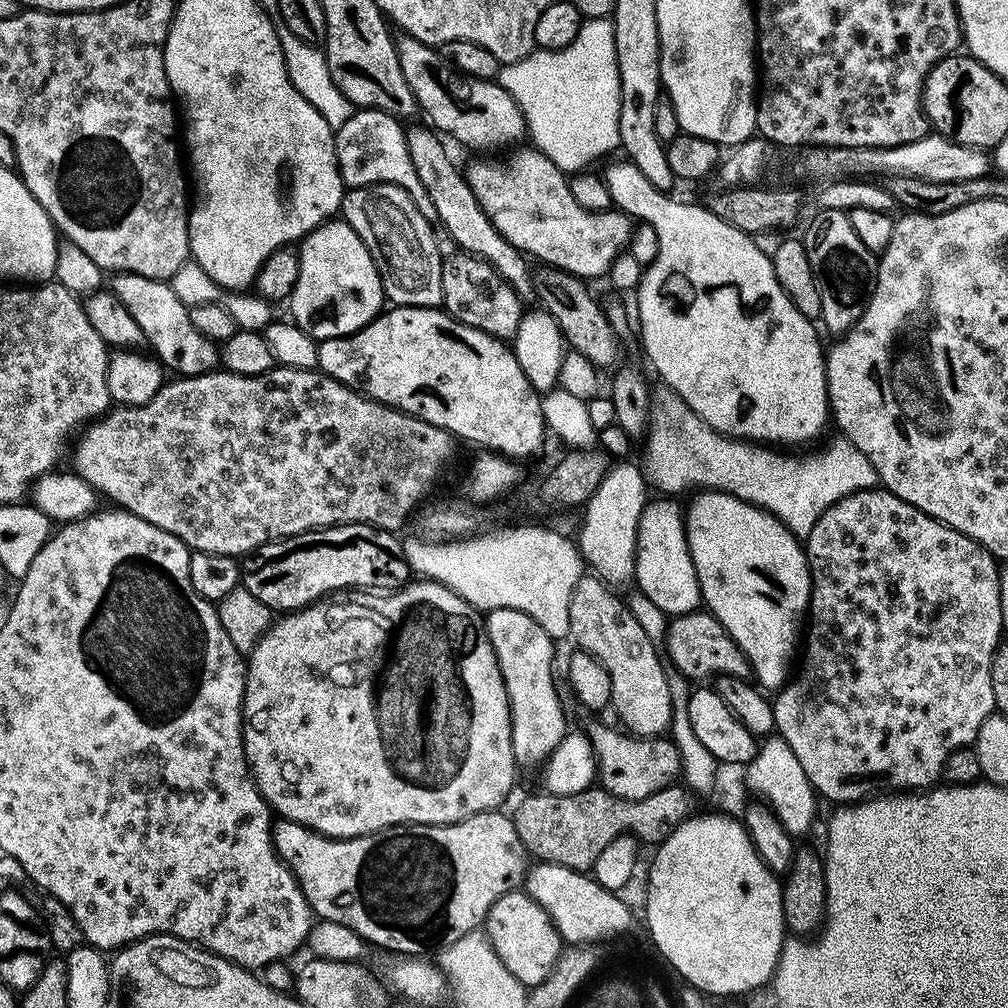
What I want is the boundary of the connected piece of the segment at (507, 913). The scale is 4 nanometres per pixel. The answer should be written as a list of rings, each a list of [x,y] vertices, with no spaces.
[[[523,890],[502,894],[502,898],[498,898],[494,906],[490,906],[482,931],[487,936],[494,954],[502,960],[502,966],[506,966],[506,970],[510,970],[510,974],[514,974],[514,978],[518,978],[518,982],[522,982],[528,990],[546,982],[550,970],[554,970],[562,951],[560,932],[554,926],[550,914],[546,914],[546,910],[542,910],[542,906],[538,906],[538,902],[534,902],[534,898],[530,898]]]

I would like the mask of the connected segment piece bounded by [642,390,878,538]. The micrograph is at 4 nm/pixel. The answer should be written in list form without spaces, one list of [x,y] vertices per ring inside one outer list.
[[[663,391],[651,397],[648,430],[643,441],[642,471],[649,485],[656,484],[660,491],[657,493],[676,494],[672,492],[684,492],[692,487],[729,492],[781,520],[797,538],[807,538],[810,530],[814,530],[814,522],[818,522],[834,502],[877,487],[876,471],[870,466],[870,458],[849,440],[837,438],[825,452],[787,456],[784,453],[787,451],[772,446],[723,436],[702,422],[677,392]]]

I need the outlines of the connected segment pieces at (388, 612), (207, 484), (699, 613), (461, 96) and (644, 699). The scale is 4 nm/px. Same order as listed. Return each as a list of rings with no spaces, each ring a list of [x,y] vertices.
[[[416,578],[387,594],[345,590],[301,608],[299,612],[281,615],[266,634],[262,634],[246,660],[244,753],[258,790],[277,817],[293,820],[336,840],[368,836],[396,824],[456,824],[479,812],[499,809],[516,780],[518,761],[512,752],[510,702],[481,613],[454,594],[454,590],[433,580]]]
[[[274,366],[266,374],[257,376],[213,370],[203,372],[201,376],[172,379],[161,386],[158,394],[150,398],[150,402],[129,408],[116,406],[91,421],[79,433],[80,441],[79,436],[75,441],[76,453],[72,456],[71,467],[76,475],[84,479],[101,497],[110,496],[118,503],[115,505],[123,511],[132,512],[138,518],[174,534],[181,542],[187,544],[192,552],[243,558],[269,540],[284,540],[287,536],[297,536],[315,528],[329,528],[331,524],[373,524],[374,527],[387,532],[399,533],[400,527],[407,522],[408,515],[412,511],[417,511],[416,503],[435,486],[436,479],[451,462],[452,455],[456,452],[456,444],[458,445],[457,437],[451,432],[436,428],[430,422],[411,416],[408,412],[399,412],[397,408],[392,408],[388,404],[379,404],[363,392],[348,388],[319,370]]]
[[[697,610],[671,617],[667,621],[667,632],[662,641],[662,648],[666,653],[667,663],[669,665],[672,663],[671,667],[675,671],[692,682],[704,682],[709,678],[722,675],[744,678],[750,672],[748,660],[742,654],[742,650],[730,638],[728,631],[720,625],[718,618],[707,610]]]
[[[397,35],[395,42],[406,86],[414,94],[417,109],[428,115],[427,123],[437,133],[453,136],[458,143],[477,148],[480,154],[496,154],[499,148],[511,149],[525,139],[522,110],[499,82],[463,76],[433,45],[418,42],[413,36]]]
[[[595,574],[581,576],[570,598],[570,636],[573,641],[576,639],[575,647],[579,651],[593,656],[606,670],[606,674],[610,674],[611,707],[616,708],[617,718],[625,724],[623,727],[633,736],[660,736],[669,731],[671,722],[672,706],[670,689],[667,685],[668,672],[662,663],[658,644],[646,636],[641,623],[631,614],[625,601],[612,592],[615,591],[599,576]]]

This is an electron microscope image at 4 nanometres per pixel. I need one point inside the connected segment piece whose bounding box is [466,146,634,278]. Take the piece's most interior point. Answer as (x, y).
(527, 198)

